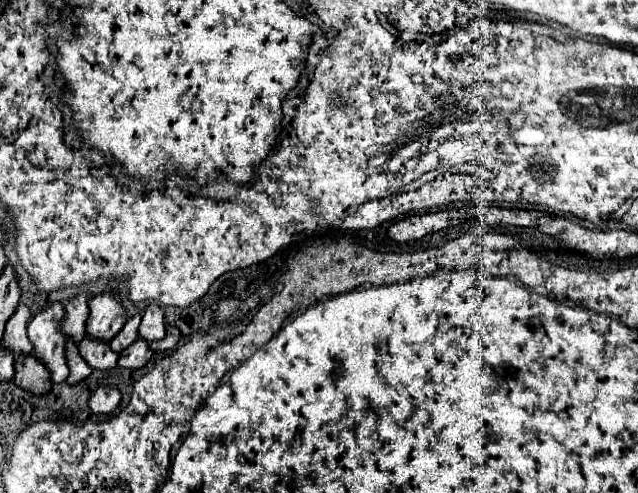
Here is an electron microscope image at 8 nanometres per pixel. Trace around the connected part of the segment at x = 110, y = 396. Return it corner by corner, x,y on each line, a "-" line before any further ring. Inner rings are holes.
100,387
92,397
90,397
90,409
96,415
108,415
112,413
120,403
120,391
112,387

